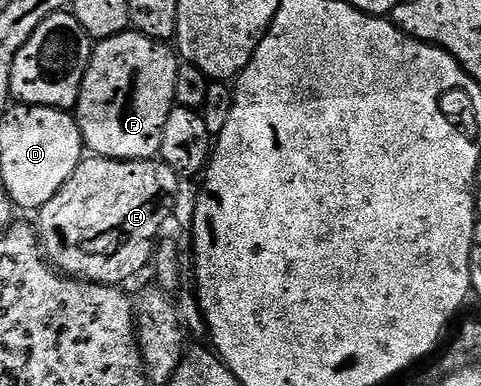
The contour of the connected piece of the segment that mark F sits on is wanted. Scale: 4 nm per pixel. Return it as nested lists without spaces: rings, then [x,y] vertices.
[[[132,28],[124,34],[100,39],[94,45],[75,107],[75,117],[86,151],[98,158],[122,158],[128,162],[156,159],[161,152],[163,124],[167,124],[167,116],[175,105],[178,65],[179,58],[172,45],[149,38],[146,34],[138,34]]]

